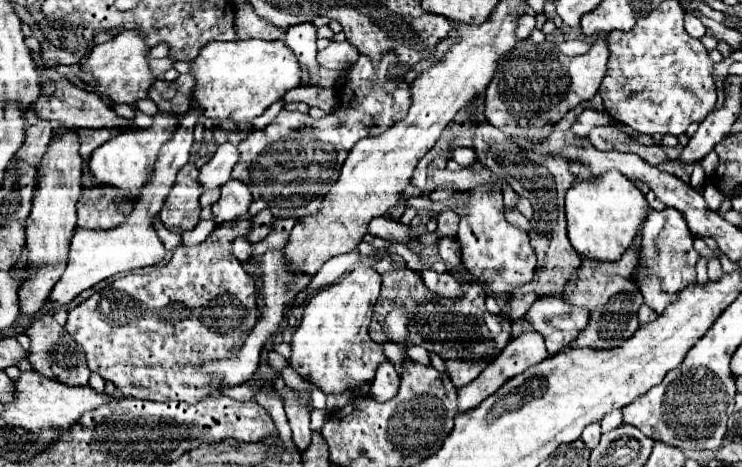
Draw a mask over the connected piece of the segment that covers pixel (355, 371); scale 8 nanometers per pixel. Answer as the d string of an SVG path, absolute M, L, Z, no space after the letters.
M375 271L349 273L341 283L315 293L307 305L303 319L291 339L289 367L323 393L343 393L375 379L381 363L389 361L383 347L371 341L367 327L371 323L371 307L381 289L381 277Z

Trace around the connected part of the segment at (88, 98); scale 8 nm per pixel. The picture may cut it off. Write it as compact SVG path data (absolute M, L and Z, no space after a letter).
M39 67L39 75L49 75L55 79L55 93L51 97L39 97L31 107L37 111L37 115L41 119L51 119L57 121L59 125L63 125L63 129L73 131L77 127L87 127L87 129L135 129L135 123L129 119L119 117L111 105L103 103L99 95L89 93L77 85L71 85L69 81L65 81L55 69L47 69L47 67Z

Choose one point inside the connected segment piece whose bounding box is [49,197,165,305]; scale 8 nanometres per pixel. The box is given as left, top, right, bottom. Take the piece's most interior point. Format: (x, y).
(94, 256)

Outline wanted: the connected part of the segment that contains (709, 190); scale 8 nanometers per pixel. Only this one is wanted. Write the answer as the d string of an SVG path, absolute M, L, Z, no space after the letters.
M709 181L709 183L707 183L707 187L705 187L705 191L703 191L703 199L707 201L709 209L717 211L717 209L721 207L721 203L723 203L723 199L725 199L725 197L721 197L721 193L719 193L717 185L715 185L713 181Z

